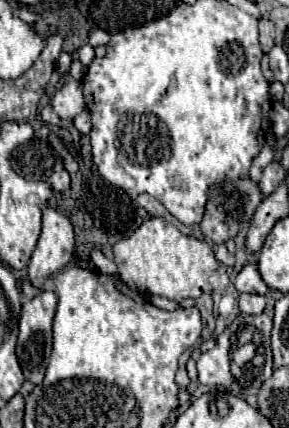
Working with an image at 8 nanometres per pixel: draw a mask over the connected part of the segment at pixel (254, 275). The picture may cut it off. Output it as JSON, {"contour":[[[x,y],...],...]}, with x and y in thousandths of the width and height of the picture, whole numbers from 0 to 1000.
{"contour":[[[882,617],[841,621],[841,631],[813,650],[813,673],[820,673],[820,682],[862,682],[862,687],[896,687],[896,692],[917,692],[931,682],[931,673],[903,654],[903,640]]]}

